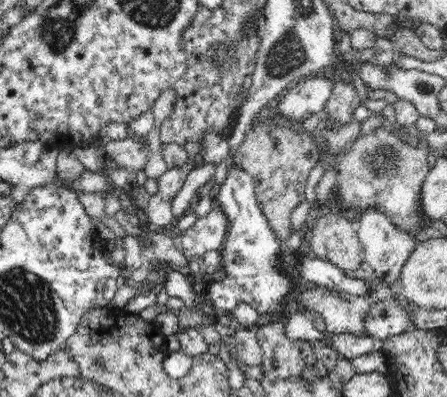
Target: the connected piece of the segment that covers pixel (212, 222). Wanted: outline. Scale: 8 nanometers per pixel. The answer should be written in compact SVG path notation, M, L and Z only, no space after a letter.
M214 199L210 212L199 217L192 227L179 236L183 257L197 259L208 250L221 250L228 229L227 214Z

